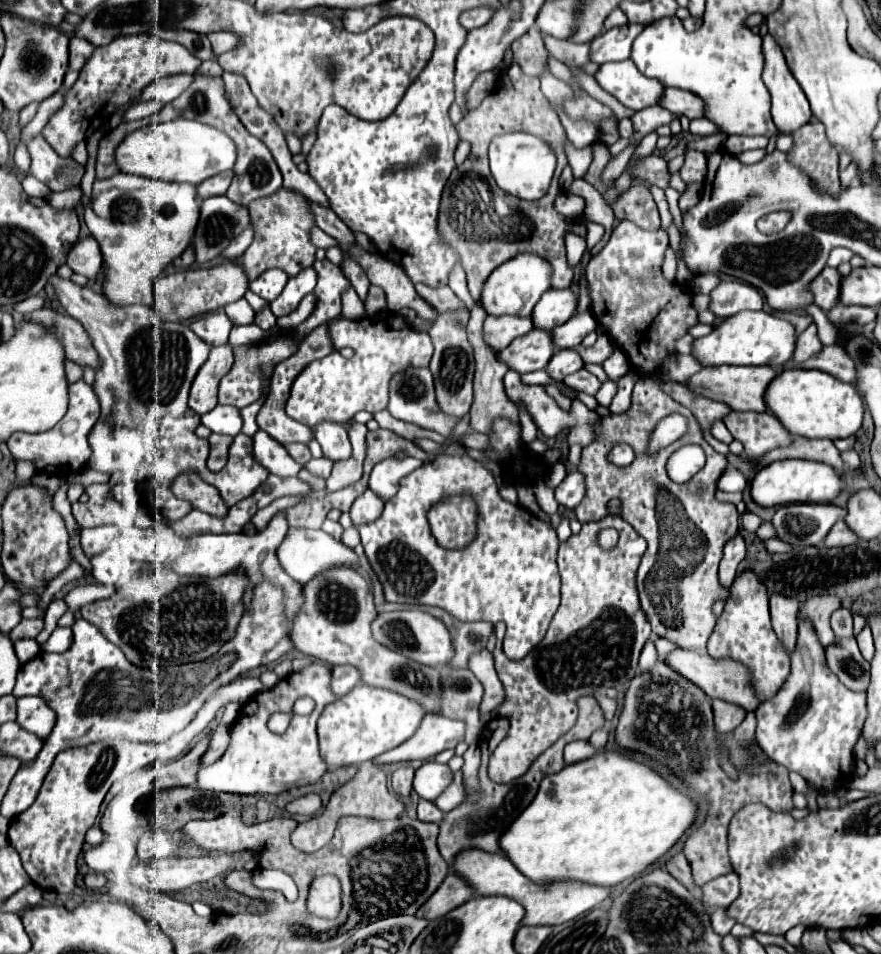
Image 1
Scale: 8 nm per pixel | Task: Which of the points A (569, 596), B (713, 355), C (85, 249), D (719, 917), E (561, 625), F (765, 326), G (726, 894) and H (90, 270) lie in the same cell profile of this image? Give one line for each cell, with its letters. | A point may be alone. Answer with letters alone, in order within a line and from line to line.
A E
B F
C H
D
G

